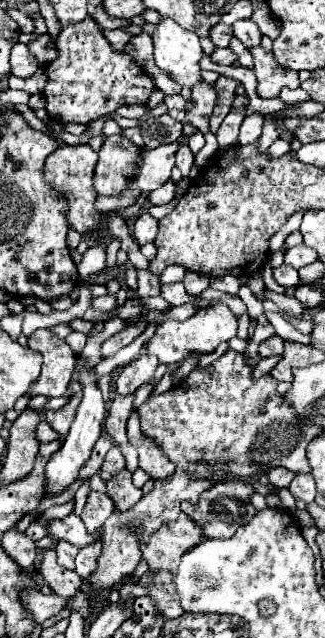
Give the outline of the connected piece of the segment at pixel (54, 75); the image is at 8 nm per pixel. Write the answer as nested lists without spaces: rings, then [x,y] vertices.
[[[90,17],[60,31],[56,37],[56,53],[58,57],[46,65],[48,83],[44,87],[46,111],[56,123],[90,123],[114,113],[120,105],[146,105],[156,91],[132,57],[116,51]]]

